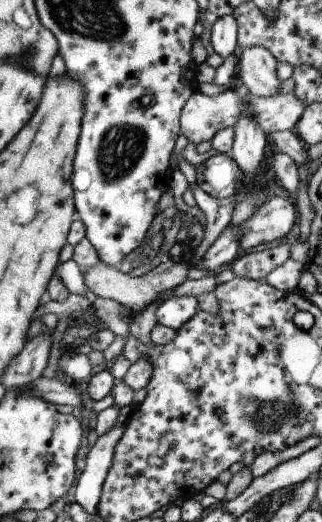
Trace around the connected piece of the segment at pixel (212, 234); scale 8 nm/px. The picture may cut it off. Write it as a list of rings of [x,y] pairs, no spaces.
[[[197,183],[192,185],[192,191],[196,195],[200,210],[205,215],[205,226],[208,229],[205,239],[214,243],[222,235],[226,226],[232,223],[236,209],[235,204],[228,198],[220,199],[206,193]]]

